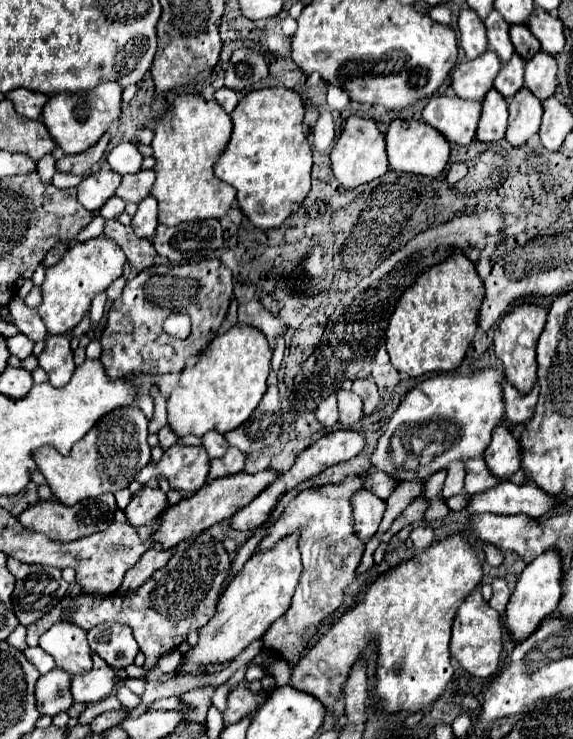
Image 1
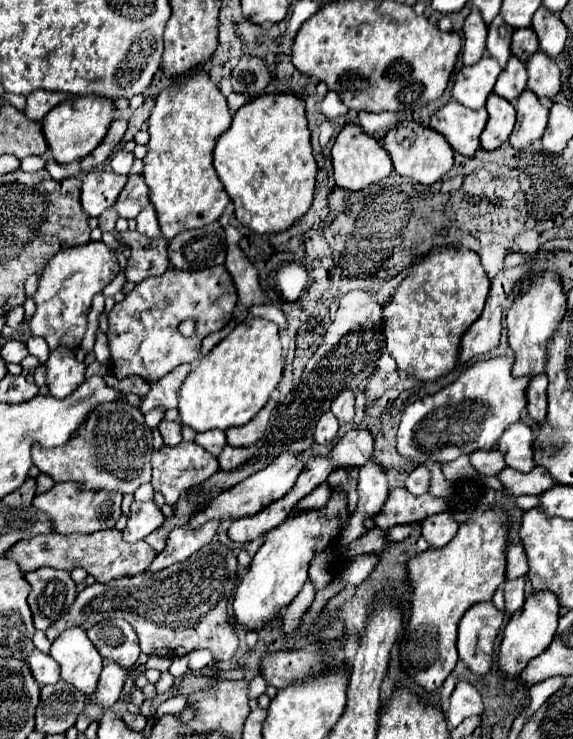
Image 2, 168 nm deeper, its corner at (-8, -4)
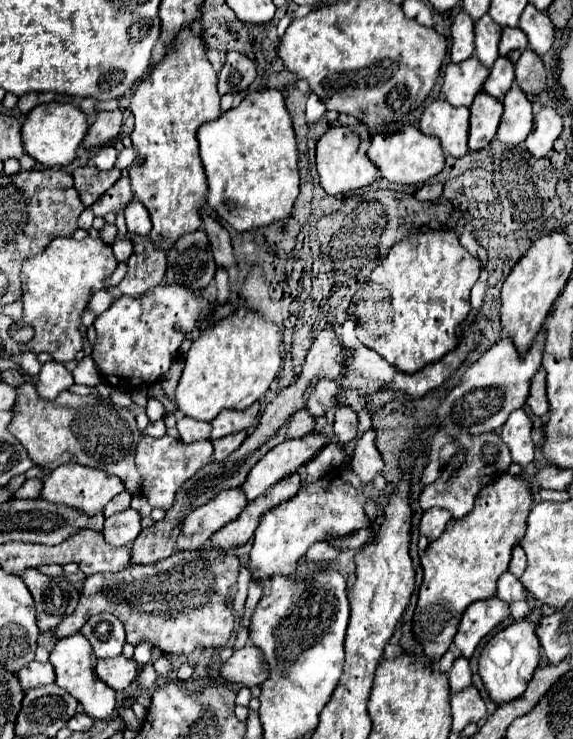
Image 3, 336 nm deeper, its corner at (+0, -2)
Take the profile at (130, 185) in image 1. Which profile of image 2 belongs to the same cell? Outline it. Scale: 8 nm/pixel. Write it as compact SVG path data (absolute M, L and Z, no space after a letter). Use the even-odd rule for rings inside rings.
M130 175L114 209L124 219L134 219L146 205L150 205L150 189L142 175Z

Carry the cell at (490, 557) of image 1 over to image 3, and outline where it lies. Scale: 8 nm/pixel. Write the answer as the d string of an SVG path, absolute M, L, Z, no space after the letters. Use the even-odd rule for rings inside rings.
M516 545L514 551L512 551L512 561L510 561L510 569L508 571L512 575L516 575L516 577L522 577L524 569L526 569L526 555L524 555L524 549L520 545Z

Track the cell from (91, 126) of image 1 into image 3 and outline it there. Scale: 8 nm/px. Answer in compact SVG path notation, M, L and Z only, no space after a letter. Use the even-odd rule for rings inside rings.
M44 103L34 107L22 123L24 151L42 167L64 167L76 157L76 149L88 131L88 117L74 103Z

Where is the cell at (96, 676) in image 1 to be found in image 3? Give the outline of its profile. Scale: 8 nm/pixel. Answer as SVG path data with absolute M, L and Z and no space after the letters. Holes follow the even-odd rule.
M118 655L112 659L98 659L96 673L106 685L120 691L120 689L126 689L136 679L138 663L134 659L126 659L124 655Z

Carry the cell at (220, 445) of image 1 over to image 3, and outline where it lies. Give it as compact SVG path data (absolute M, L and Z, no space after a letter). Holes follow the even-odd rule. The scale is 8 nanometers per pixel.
M182 417L178 421L178 431L180 431L180 439L184 443L194 443L198 439L208 439L212 427L206 421L196 421L192 417Z

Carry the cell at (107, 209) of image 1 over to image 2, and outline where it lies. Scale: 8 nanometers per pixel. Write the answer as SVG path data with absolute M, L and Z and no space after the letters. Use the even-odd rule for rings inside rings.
M114 207L106 209L106 211L104 211L104 213L98 217L98 221L100 221L100 229L102 229L102 231L114 231L116 219L118 219L116 209L114 209Z

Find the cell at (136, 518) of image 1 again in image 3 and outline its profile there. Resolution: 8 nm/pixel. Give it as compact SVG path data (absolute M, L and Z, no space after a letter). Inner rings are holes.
M134 509L108 517L102 527L104 541L108 541L114 547L130 545L138 537L138 533L140 533L140 515Z

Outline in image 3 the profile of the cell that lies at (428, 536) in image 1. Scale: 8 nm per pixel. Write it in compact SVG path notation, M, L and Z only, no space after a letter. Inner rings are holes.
M436 507L428 509L420 521L420 533L426 535L430 541L434 541L442 535L442 531L446 529L446 523L450 519L452 519L452 515L446 509L436 509Z

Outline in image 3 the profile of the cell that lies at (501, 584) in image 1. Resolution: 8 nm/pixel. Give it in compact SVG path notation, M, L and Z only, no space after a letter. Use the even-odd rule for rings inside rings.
M504 573L498 581L498 593L496 597L500 597L502 601L506 603L512 603L512 601L524 601L528 597L528 591L526 587L520 583L518 577L514 577L512 573Z

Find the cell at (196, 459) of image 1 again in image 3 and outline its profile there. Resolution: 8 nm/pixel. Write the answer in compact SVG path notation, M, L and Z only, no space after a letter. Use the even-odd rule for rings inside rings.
M146 435L140 437L136 445L136 467L142 477L142 483L140 483L142 497L146 497L146 501L152 507L160 507L168 511L174 503L176 491L184 485L184 481L188 481L198 469L202 469L210 461L212 461L212 441L210 439L184 445L180 439L174 439L170 435L164 435L160 439L146 437Z

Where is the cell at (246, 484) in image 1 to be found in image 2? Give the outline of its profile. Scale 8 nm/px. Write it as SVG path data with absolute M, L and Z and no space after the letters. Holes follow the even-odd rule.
M282 453L278 459L274 459L266 469L254 473L252 477L244 479L242 483L222 491L220 495L216 495L202 511L194 513L188 521L188 527L192 529L198 529L202 527L204 523L208 521L226 521L226 519L240 519L240 517L250 517L250 515L256 515L258 511L262 511L268 503L280 499L282 495L286 495L292 485L296 483L296 477L300 475L304 463L300 461L300 455L298 453Z

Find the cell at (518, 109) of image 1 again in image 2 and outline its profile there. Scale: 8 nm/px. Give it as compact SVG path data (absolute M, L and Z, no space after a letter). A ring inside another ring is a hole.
M528 89L516 99L514 107L518 115L516 115L516 127L510 135L510 145L514 149L524 149L526 145L532 145L542 137L548 121L548 109L542 107L538 97Z

